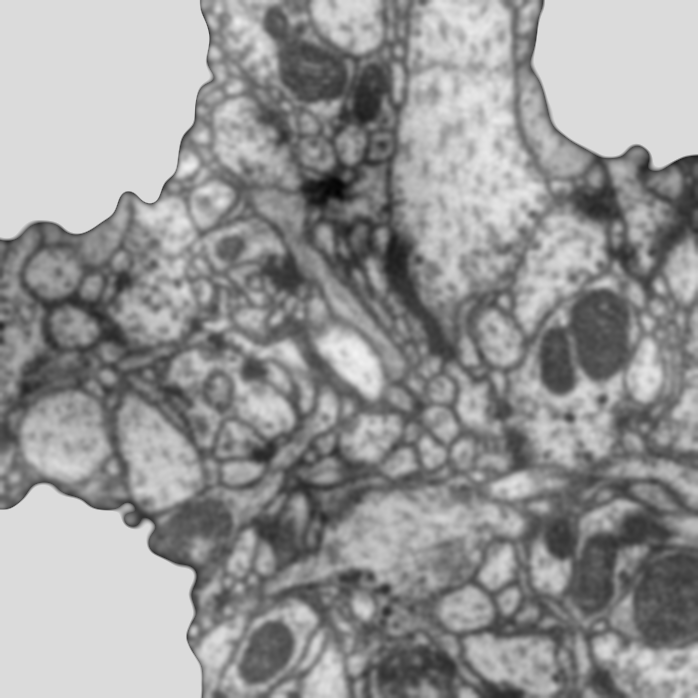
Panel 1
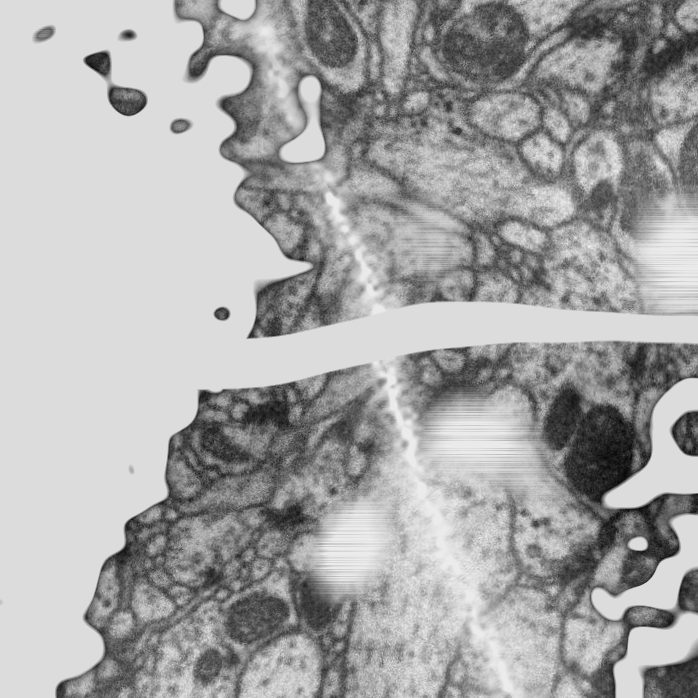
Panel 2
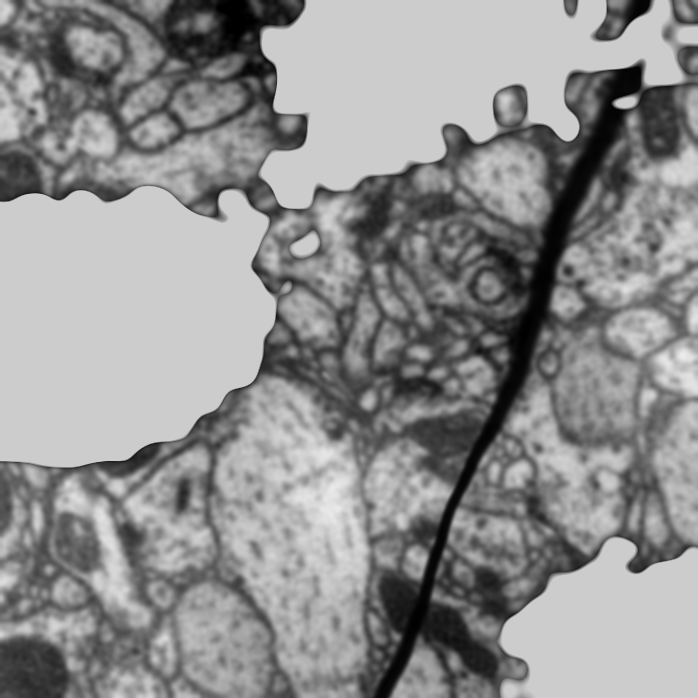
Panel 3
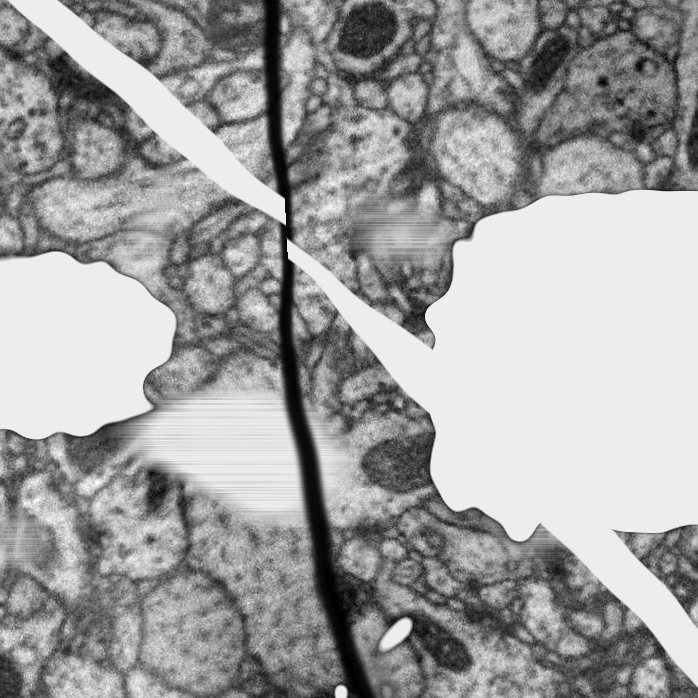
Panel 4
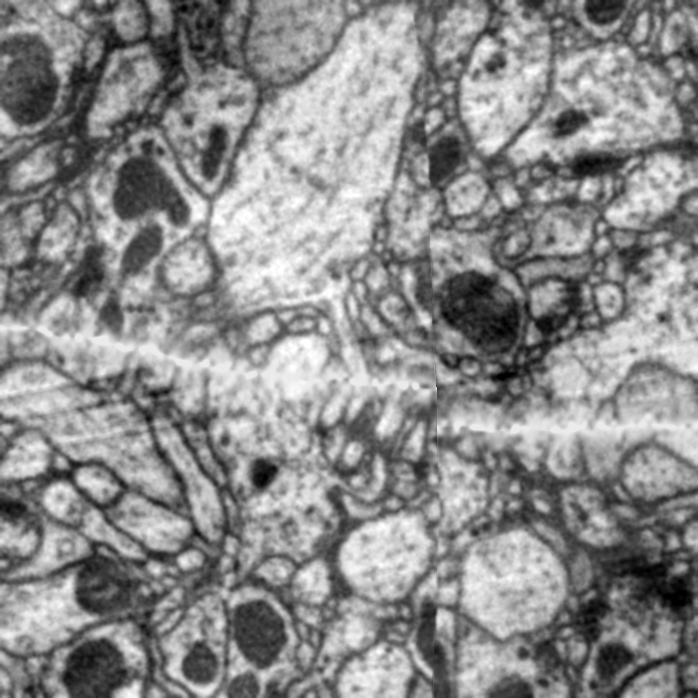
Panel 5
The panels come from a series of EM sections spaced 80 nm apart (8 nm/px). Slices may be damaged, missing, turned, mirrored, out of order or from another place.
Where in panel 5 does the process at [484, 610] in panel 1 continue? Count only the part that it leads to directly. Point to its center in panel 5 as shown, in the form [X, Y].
[159, 528]

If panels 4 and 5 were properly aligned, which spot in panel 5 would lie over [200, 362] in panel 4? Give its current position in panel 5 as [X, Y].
[213, 275]

